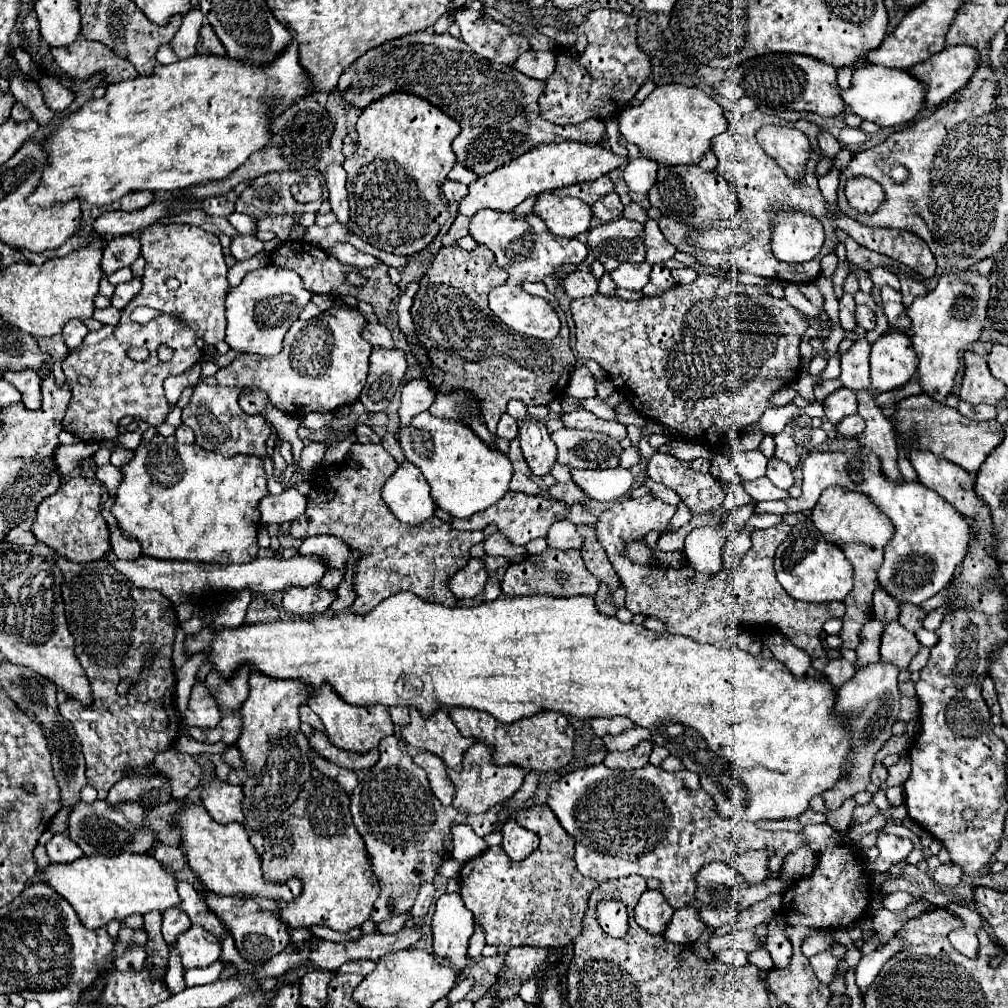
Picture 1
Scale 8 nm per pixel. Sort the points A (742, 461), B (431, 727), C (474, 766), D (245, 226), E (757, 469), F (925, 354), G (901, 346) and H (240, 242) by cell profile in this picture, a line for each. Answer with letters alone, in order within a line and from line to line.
A E
B
C
D
F
G
H

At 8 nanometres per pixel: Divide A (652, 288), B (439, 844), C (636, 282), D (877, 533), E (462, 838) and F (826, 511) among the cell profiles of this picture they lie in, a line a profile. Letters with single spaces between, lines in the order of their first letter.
A
B
C
D F
E

